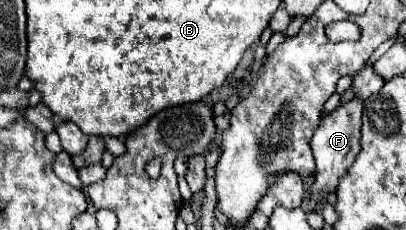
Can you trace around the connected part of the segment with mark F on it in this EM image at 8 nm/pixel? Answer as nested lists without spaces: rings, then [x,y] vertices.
[[[355,95],[347,101],[343,101],[335,111],[323,115],[313,139],[311,149],[317,163],[315,181],[311,185],[311,197],[313,199],[325,199],[327,193],[333,193],[337,189],[339,179],[349,171],[351,163],[355,161],[355,155],[359,153],[359,129],[361,129],[361,113],[363,113],[363,99],[355,99]]]

